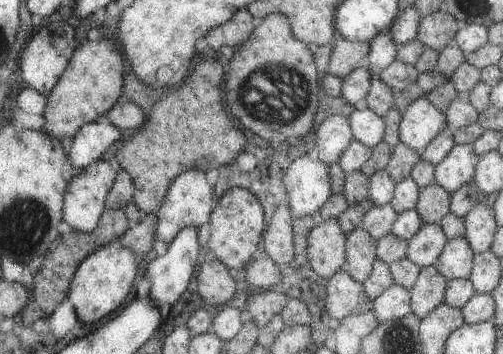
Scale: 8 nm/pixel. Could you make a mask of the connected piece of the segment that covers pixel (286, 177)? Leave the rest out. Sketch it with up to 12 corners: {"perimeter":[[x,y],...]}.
{"perimeter":[[305,154],[284,170],[293,218],[332,195],[328,168]]}

